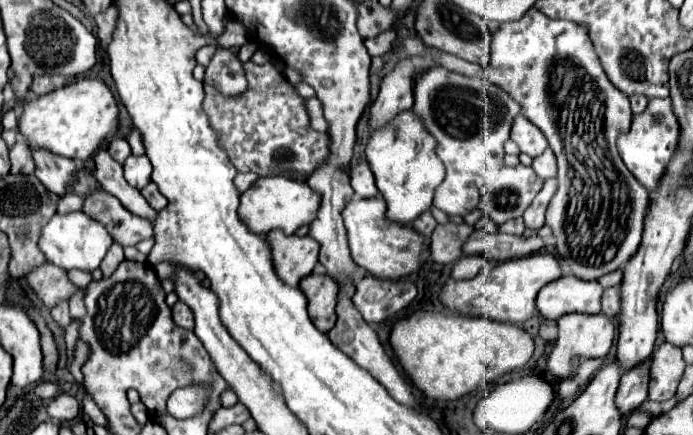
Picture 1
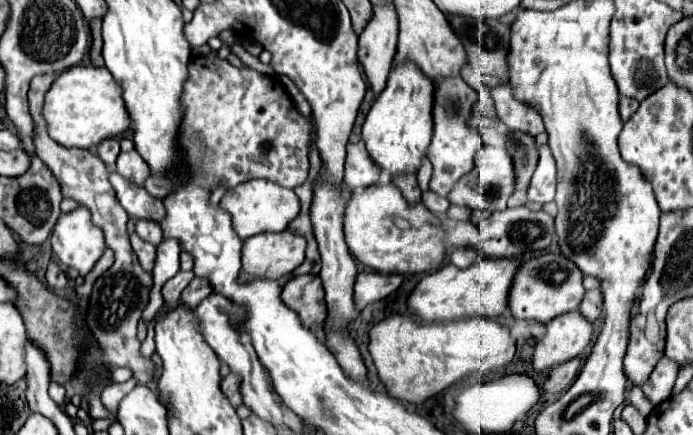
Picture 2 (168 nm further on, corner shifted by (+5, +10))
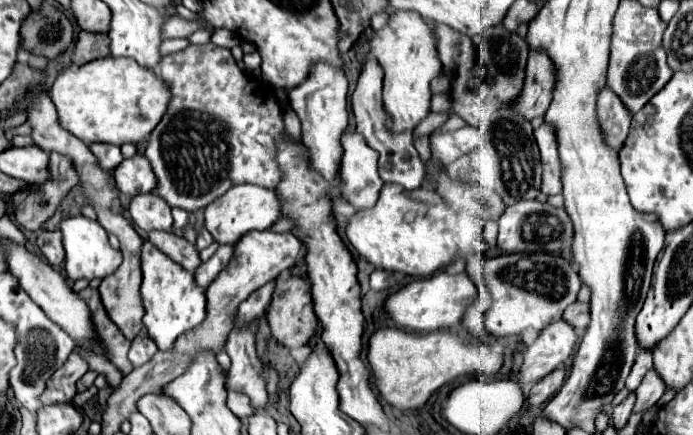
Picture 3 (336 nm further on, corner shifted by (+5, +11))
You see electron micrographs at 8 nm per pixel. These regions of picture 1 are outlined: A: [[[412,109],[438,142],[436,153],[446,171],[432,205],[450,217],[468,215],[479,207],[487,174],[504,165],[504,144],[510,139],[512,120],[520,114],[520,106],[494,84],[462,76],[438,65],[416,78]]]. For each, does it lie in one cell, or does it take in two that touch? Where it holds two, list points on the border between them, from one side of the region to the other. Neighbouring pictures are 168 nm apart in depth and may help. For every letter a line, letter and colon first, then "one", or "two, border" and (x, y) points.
A: one

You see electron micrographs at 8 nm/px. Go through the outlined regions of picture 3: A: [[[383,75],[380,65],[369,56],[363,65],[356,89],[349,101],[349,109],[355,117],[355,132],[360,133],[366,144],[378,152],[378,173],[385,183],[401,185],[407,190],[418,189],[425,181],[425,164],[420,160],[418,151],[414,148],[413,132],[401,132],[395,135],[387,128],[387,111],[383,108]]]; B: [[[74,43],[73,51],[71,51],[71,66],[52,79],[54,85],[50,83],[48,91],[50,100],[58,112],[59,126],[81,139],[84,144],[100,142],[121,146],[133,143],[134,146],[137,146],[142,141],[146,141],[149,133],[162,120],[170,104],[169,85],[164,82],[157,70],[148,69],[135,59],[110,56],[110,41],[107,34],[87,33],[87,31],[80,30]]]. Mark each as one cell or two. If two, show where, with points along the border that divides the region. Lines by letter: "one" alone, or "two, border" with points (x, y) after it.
A: one
B: two, border (109, 56), (96, 58), (79, 66), (71, 66)

